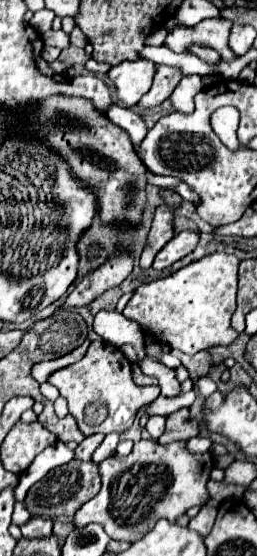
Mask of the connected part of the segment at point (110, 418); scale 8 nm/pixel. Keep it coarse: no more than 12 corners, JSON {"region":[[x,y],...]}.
{"region":[[91,341],[47,383],[87,437],[125,433],[159,387],[133,383],[117,347]]}

